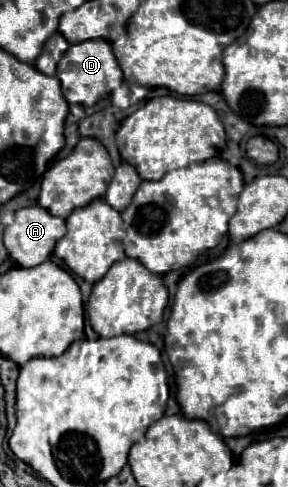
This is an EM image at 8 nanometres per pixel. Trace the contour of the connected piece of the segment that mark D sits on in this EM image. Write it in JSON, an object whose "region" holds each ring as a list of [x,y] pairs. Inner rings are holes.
{"region":[[[88,40],[88,42],[74,44],[66,50],[64,58],[58,62],[56,78],[60,80],[62,94],[70,104],[92,106],[122,84],[122,70],[106,40]]]}

